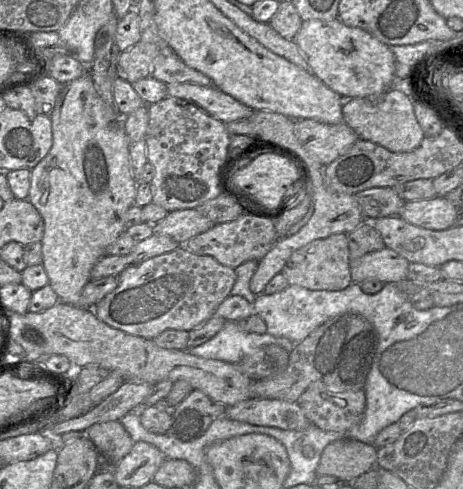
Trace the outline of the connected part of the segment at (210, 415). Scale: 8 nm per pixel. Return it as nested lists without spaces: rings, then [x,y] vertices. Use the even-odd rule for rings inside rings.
[[[194,389],[178,406],[170,409],[172,425],[168,433],[181,441],[197,439],[207,431],[215,419],[225,414],[225,409],[224,405]]]

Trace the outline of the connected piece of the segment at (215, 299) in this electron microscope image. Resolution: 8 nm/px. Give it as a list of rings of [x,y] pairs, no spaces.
[[[184,245],[175,250],[125,268],[118,276],[118,285],[92,307],[95,315],[107,325],[128,334],[153,339],[165,330],[191,331],[210,319],[218,306],[231,295],[236,280],[235,270],[222,265],[209,255],[196,255]]]

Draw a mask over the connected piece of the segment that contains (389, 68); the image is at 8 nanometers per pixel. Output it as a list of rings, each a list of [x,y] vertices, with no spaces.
[[[339,18],[302,21],[294,42],[304,55],[309,70],[343,99],[377,99],[395,81],[395,57],[391,47],[367,31],[345,25]]]

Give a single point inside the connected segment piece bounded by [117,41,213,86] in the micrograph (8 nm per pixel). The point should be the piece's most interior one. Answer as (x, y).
(143, 60)

